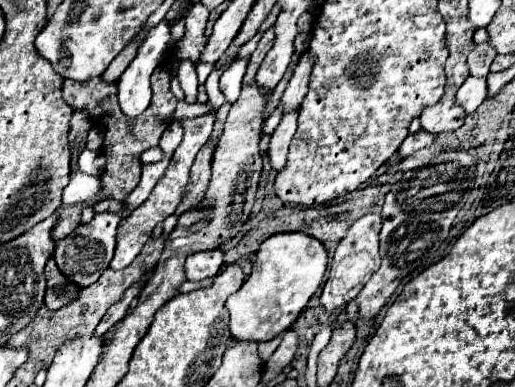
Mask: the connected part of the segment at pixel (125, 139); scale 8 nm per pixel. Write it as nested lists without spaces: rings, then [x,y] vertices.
[[[157,67],[151,77],[151,87],[153,87],[153,99],[147,111],[143,111],[141,117],[127,119],[127,115],[123,115],[117,103],[117,87],[105,83],[101,77],[95,77],[85,83],[65,79],[63,83],[63,97],[67,105],[73,109],[87,109],[93,117],[93,125],[99,125],[105,135],[101,149],[107,155],[107,165],[99,181],[103,185],[103,193],[107,193],[109,199],[123,201],[137,187],[141,179],[141,161],[139,161],[141,153],[147,151],[149,147],[157,147],[163,131],[173,123],[171,117],[175,113],[177,99],[169,89],[169,69]]]

